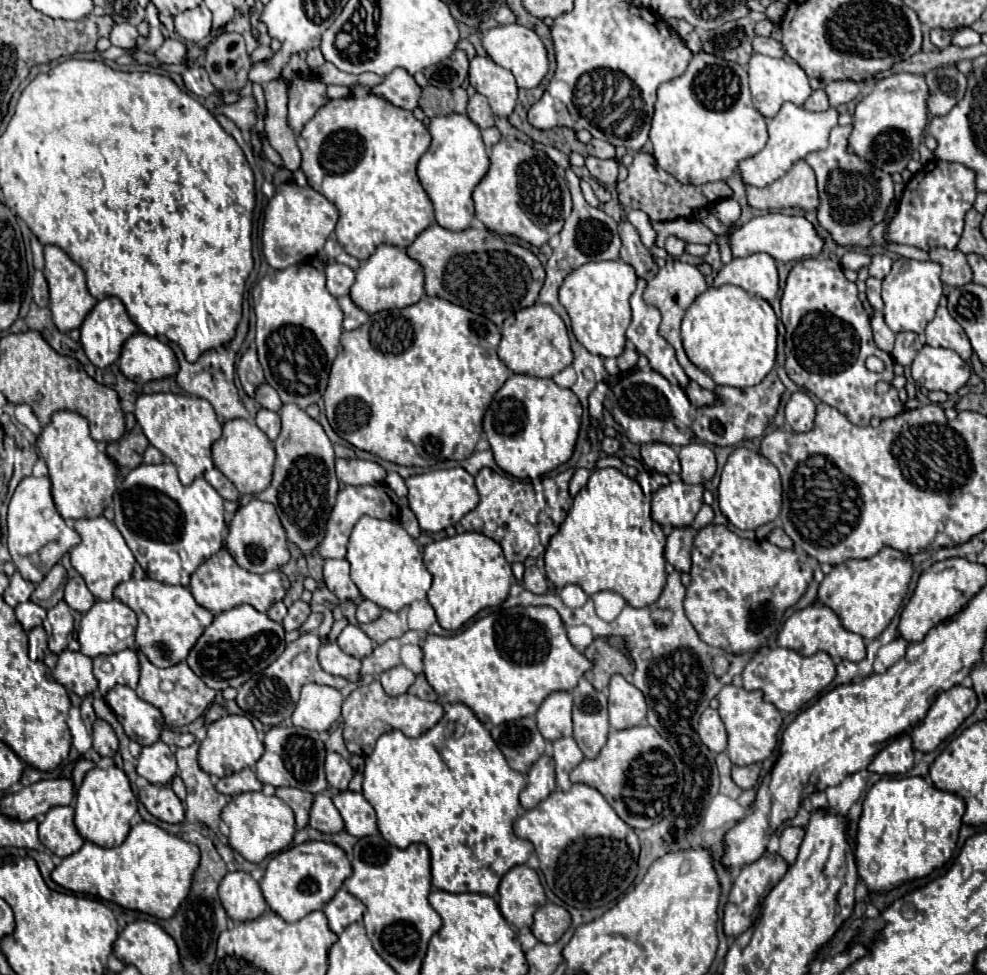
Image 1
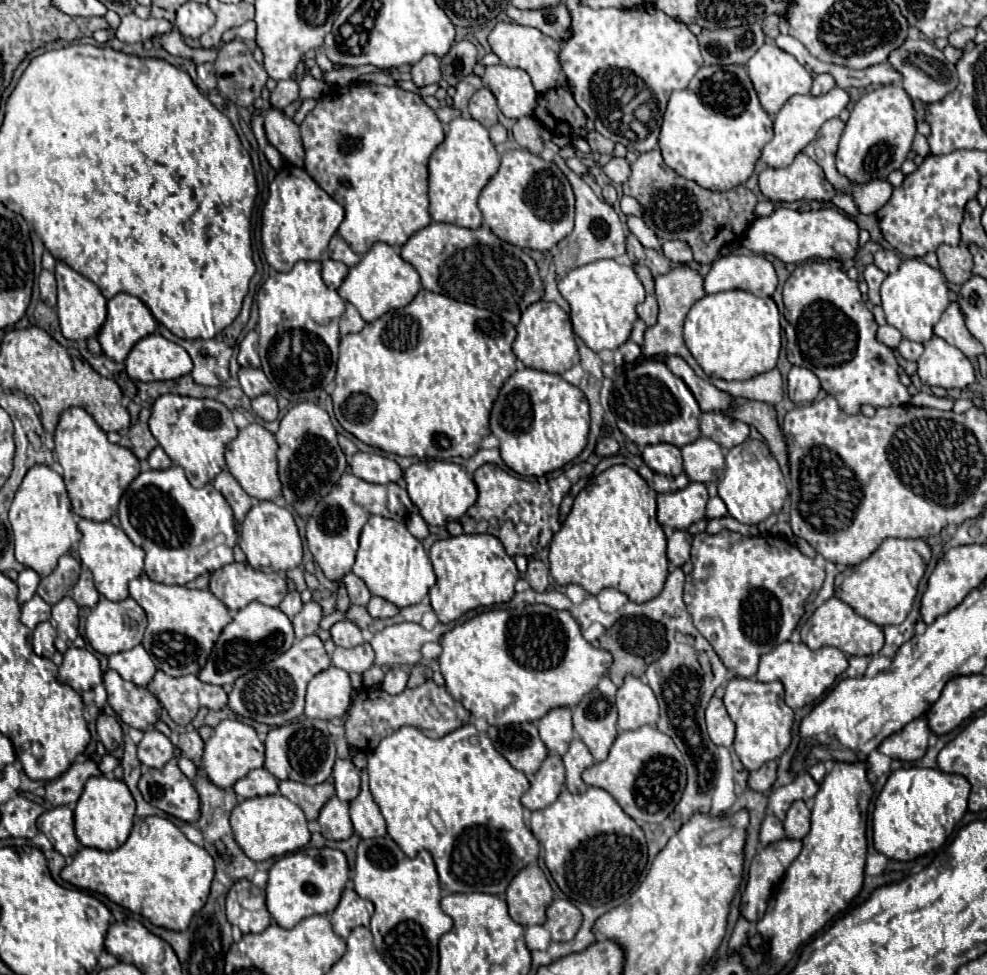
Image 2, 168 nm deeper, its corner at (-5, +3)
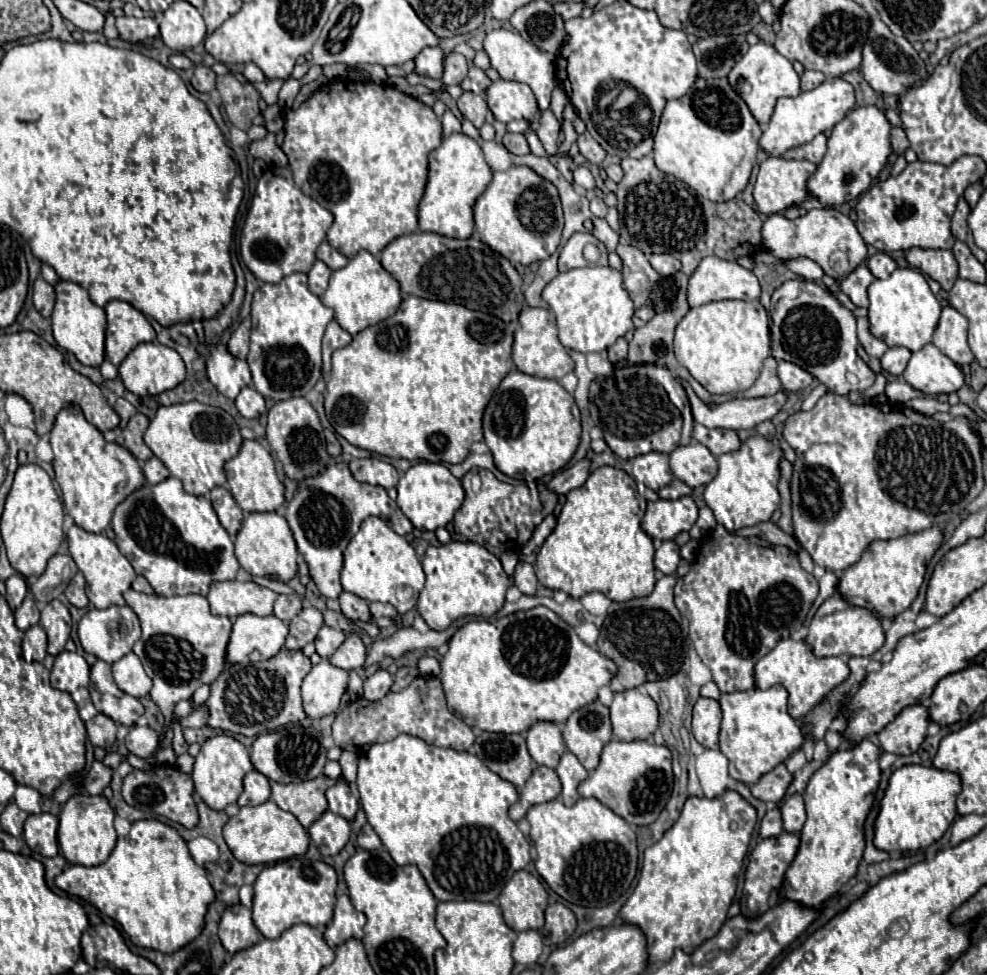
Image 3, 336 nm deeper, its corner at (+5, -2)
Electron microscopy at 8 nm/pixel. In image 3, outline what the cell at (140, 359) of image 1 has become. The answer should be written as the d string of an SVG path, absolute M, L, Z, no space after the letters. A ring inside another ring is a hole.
M139 343L119 365L119 379L135 395L157 395L167 389L173 389L185 379L185 363L181 355L171 347L159 343Z

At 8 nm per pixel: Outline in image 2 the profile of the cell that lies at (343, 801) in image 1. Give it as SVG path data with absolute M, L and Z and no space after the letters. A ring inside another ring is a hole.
M366 770L360 771L361 792L359 796L349 804L351 806L351 820L355 826L355 832L361 838L375 838L375 836L385 836L385 820L379 812L379 806L373 802L373 796L369 792L368 773Z

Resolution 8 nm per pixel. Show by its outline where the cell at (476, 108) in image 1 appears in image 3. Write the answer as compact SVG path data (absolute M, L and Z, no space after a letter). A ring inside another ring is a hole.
M465 91L457 99L457 107L465 119L469 119L477 129L481 129L481 125L485 123L485 115L487 115L487 101L483 95Z

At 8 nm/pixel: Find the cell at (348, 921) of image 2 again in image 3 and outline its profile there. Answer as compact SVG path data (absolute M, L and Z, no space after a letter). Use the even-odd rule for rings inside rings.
M341 895L335 903L335 913L331 923L325 927L325 941L329 947L337 947L351 937L361 939L364 936L363 927L366 917L357 911L347 895Z

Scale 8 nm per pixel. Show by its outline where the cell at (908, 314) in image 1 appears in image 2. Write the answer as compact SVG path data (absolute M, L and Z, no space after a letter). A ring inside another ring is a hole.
M907 258L895 274L889 274L881 284L881 300L887 324L895 326L903 338L925 344L933 338L933 326L949 306L949 290L943 274L919 258Z

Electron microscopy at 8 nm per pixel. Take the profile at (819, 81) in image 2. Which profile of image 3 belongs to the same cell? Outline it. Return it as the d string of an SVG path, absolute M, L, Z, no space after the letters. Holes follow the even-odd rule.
M805 71L801 75L801 91L811 91L815 87L819 87L825 81L825 75L819 71Z

